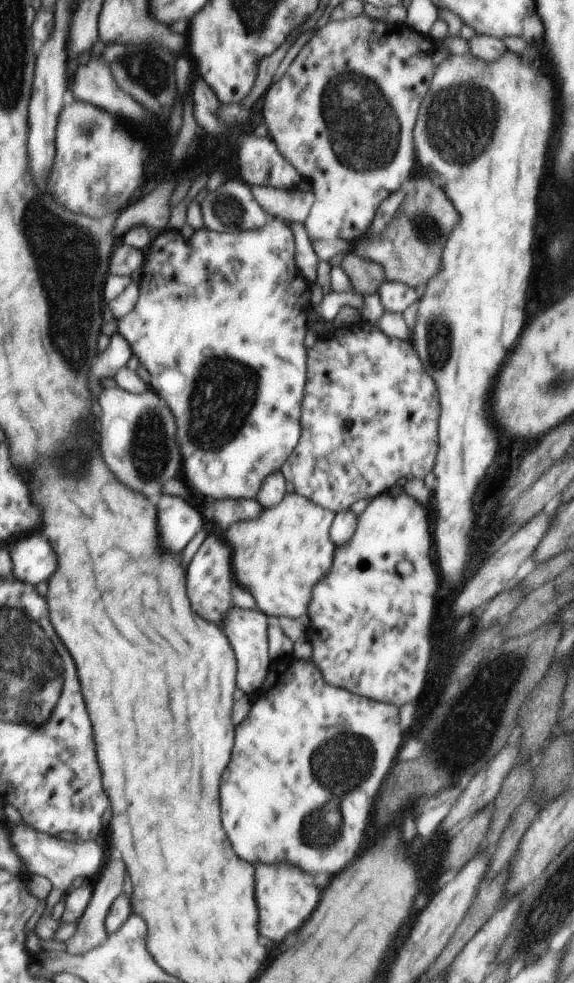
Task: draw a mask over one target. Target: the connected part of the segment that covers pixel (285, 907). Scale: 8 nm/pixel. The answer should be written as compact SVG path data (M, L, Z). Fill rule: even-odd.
M284 861L276 864L258 864L258 904L262 904L262 934L282 942L288 932L300 928L310 914L318 908L322 900L322 890L316 884L316 878L302 870L300 866ZM286 914L286 916L280 916Z

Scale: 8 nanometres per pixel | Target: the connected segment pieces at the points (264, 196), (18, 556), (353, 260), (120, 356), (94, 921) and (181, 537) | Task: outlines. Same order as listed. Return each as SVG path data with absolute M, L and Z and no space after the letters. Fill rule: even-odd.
M252 184L252 194L256 195L258 204L265 208L272 217L286 222L305 224L316 204L316 194L311 188L286 190L268 185Z
M40 532L16 540L10 546L10 550L14 554L16 574L26 582L32 584L48 582L52 574L58 570L56 550L52 548L52 542Z
M353 250L346 253L342 268L349 276L354 292L365 295L376 293L379 286L386 281L385 272L381 264L361 257Z
M118 332L112 336L110 350L106 354L102 354L94 366L94 394L98 392L98 388L102 386L100 380L116 376L134 356L133 344Z
M112 858L110 862L107 862L100 876L93 882L92 886L95 893L93 894L92 902L84 918L79 922L75 935L67 942L68 950L72 953L85 955L96 950L96 947L102 946L109 939L111 934L107 927L107 918L115 900L125 892L126 872L128 872L126 870L126 864L120 862L120 860L114 862L114 858Z
M164 496L162 504L162 544L170 552L182 552L204 528L204 516L182 496Z

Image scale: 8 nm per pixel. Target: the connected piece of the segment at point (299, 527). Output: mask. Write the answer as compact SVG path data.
M297 490L288 493L275 507L264 507L258 518L238 522L230 528L228 540L234 548L236 582L248 590L257 601L258 608L267 612L274 621L279 616L298 618L308 614L318 583L332 570L337 544L332 538L337 513L324 508Z

